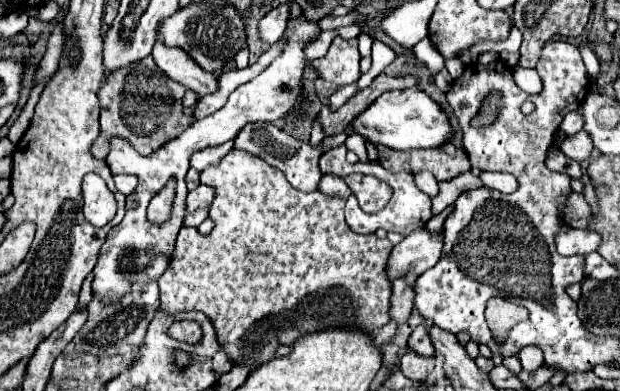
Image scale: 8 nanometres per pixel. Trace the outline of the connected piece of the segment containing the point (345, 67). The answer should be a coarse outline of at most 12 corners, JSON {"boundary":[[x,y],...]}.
{"boundary":[[337,36],[313,66],[323,80],[359,80],[357,40]]}

